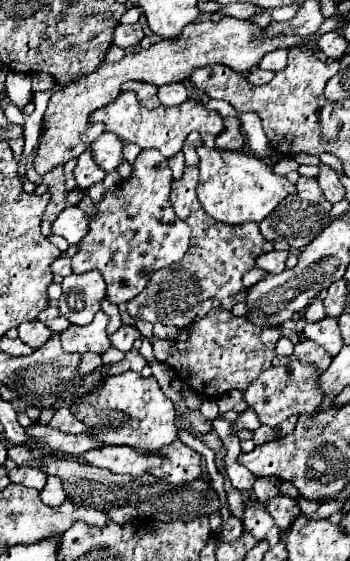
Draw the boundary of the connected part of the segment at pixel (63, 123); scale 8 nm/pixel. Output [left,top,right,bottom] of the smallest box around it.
[36,17,320,173]

